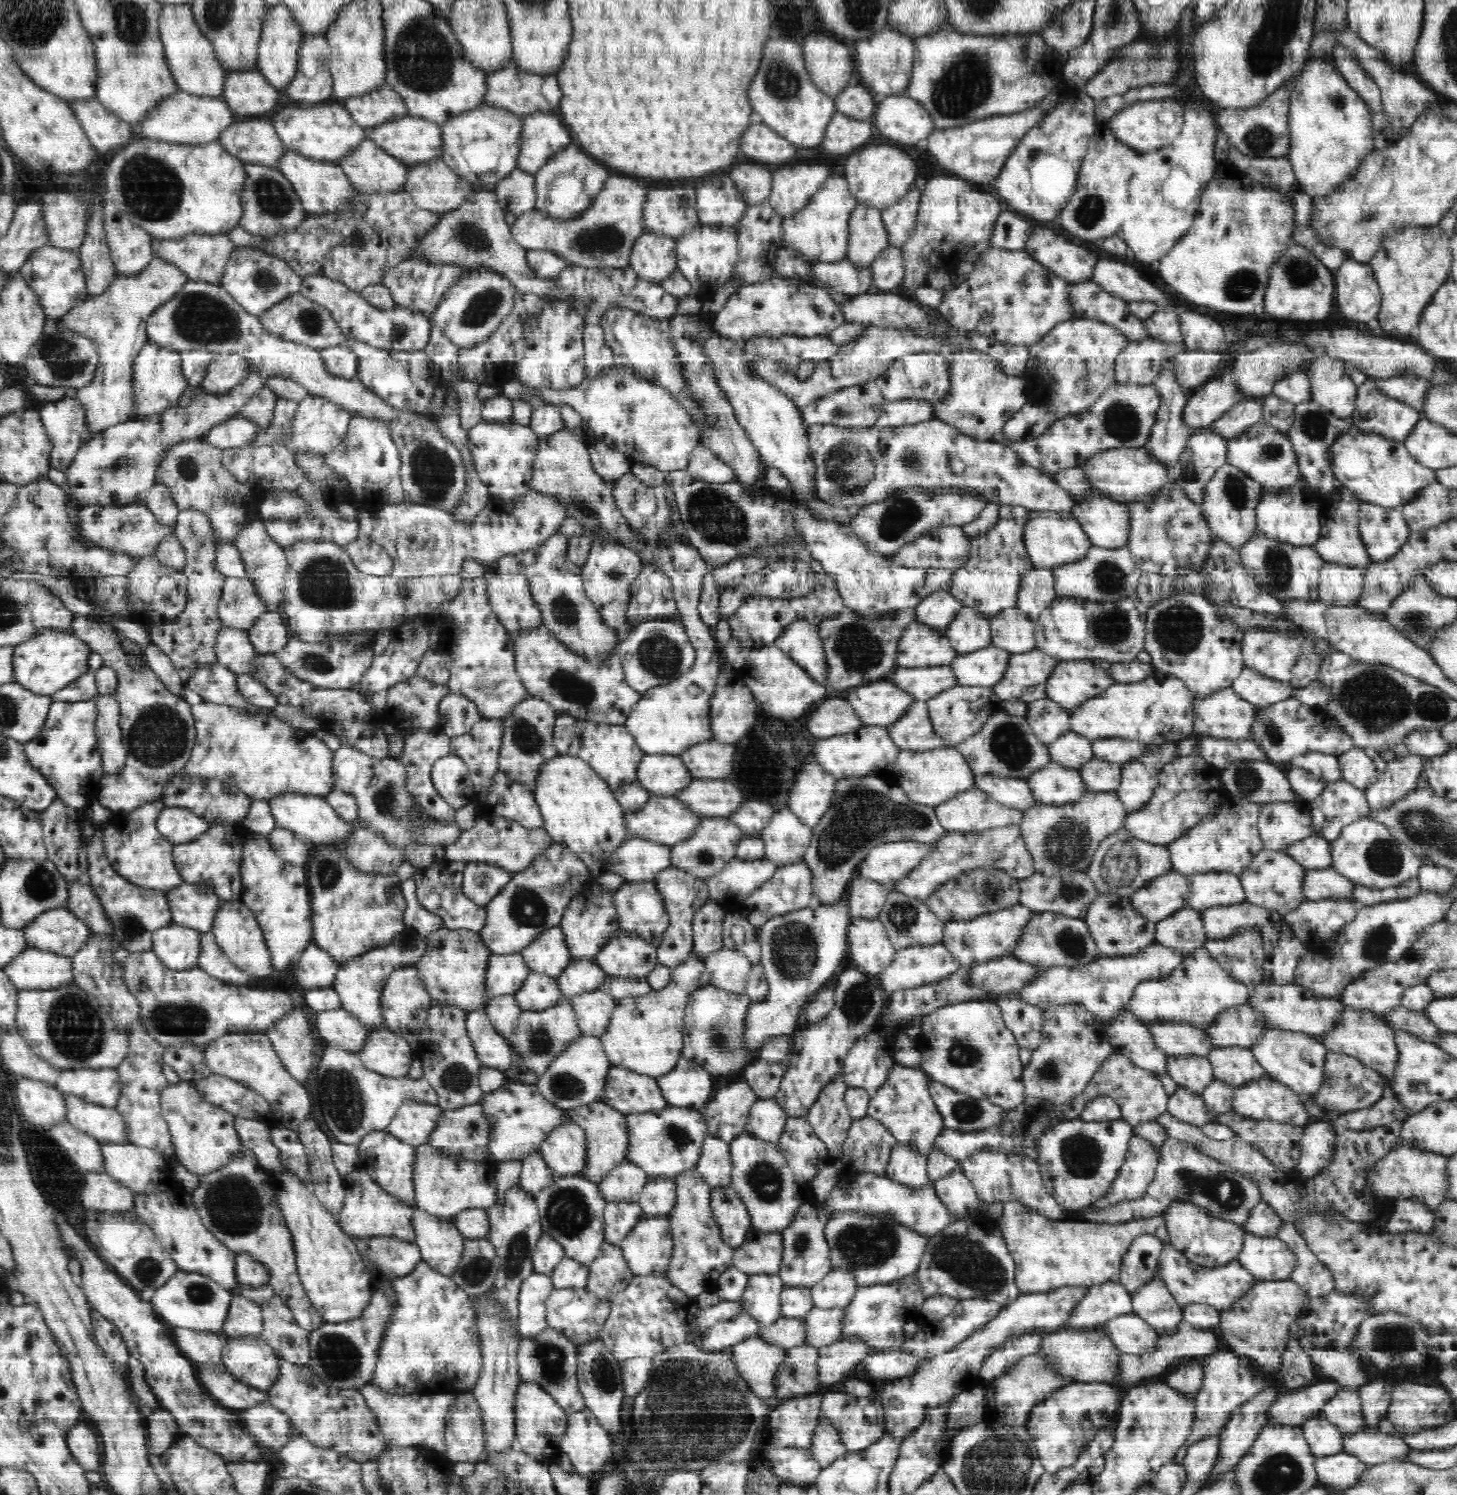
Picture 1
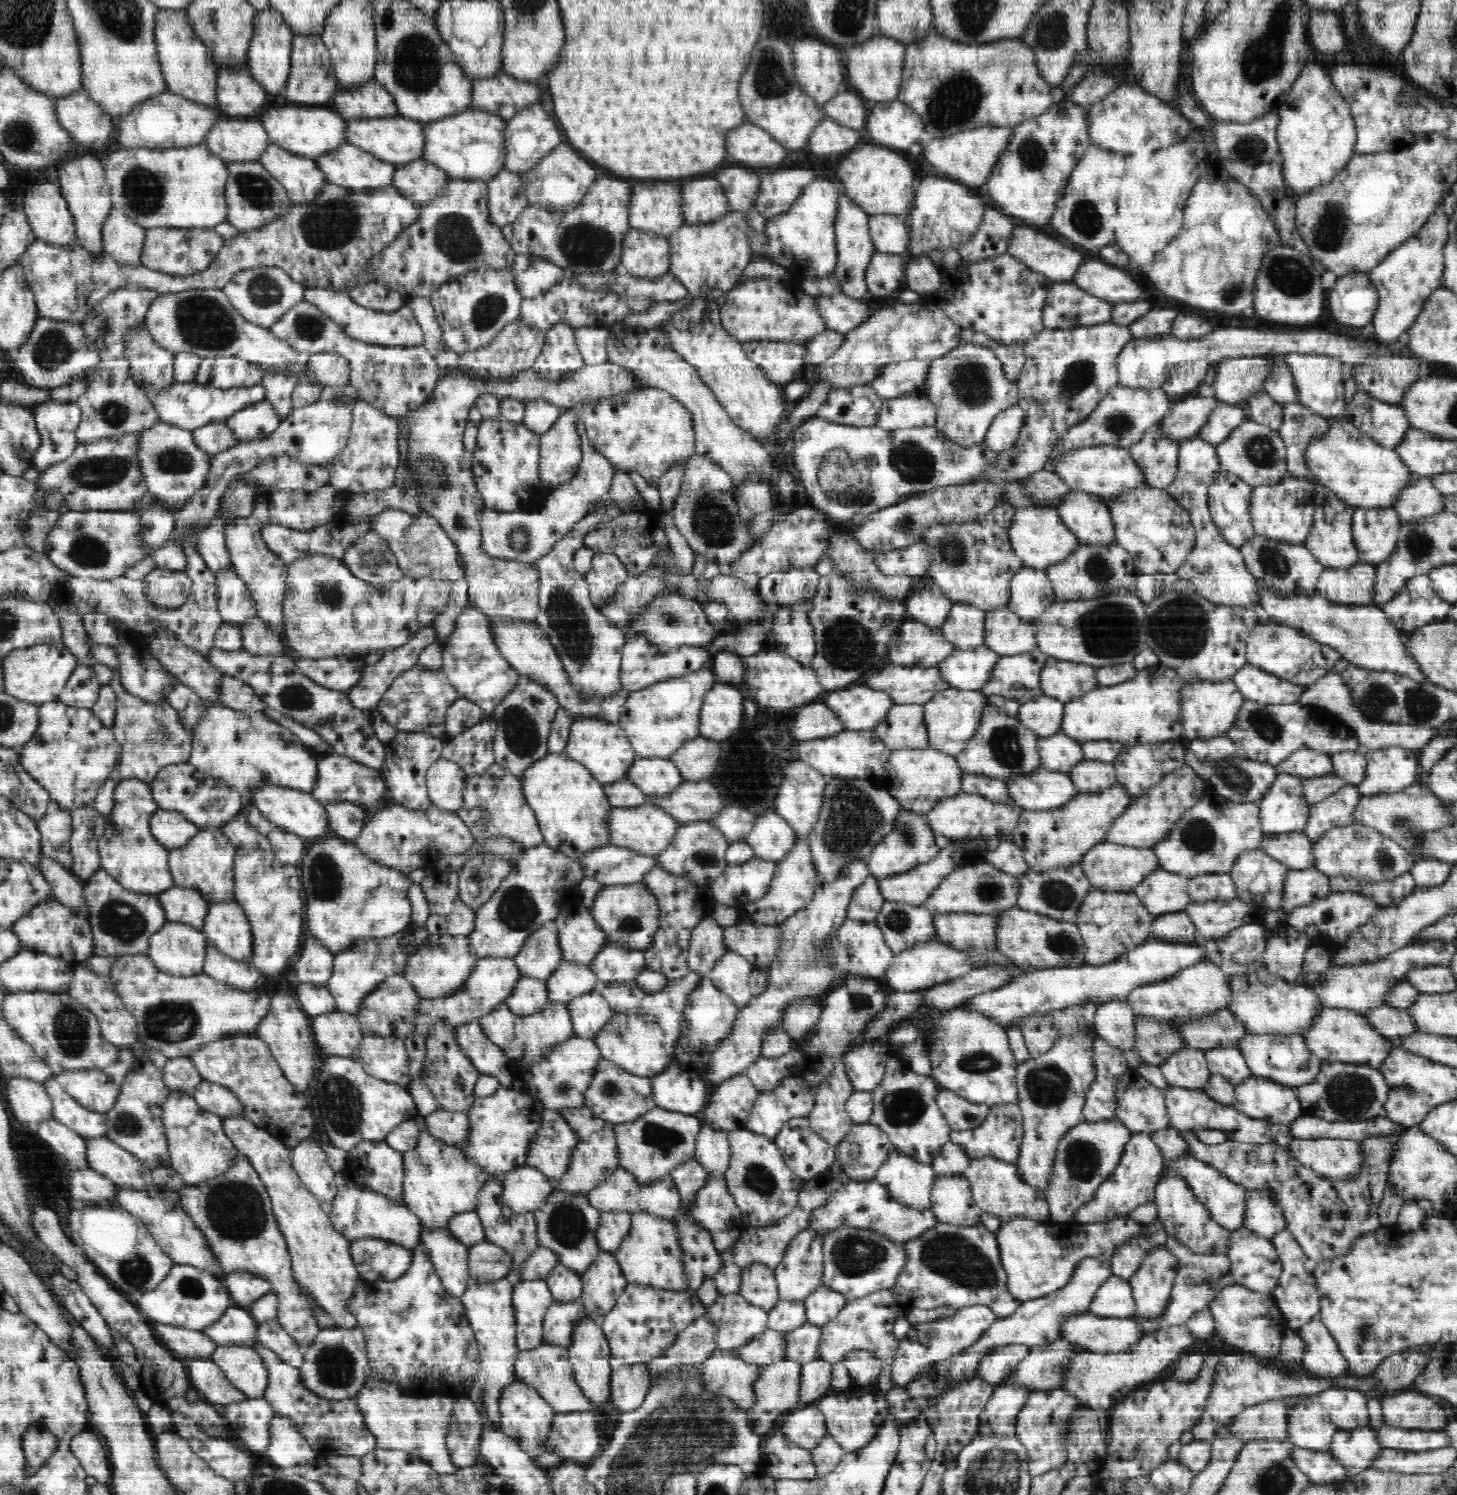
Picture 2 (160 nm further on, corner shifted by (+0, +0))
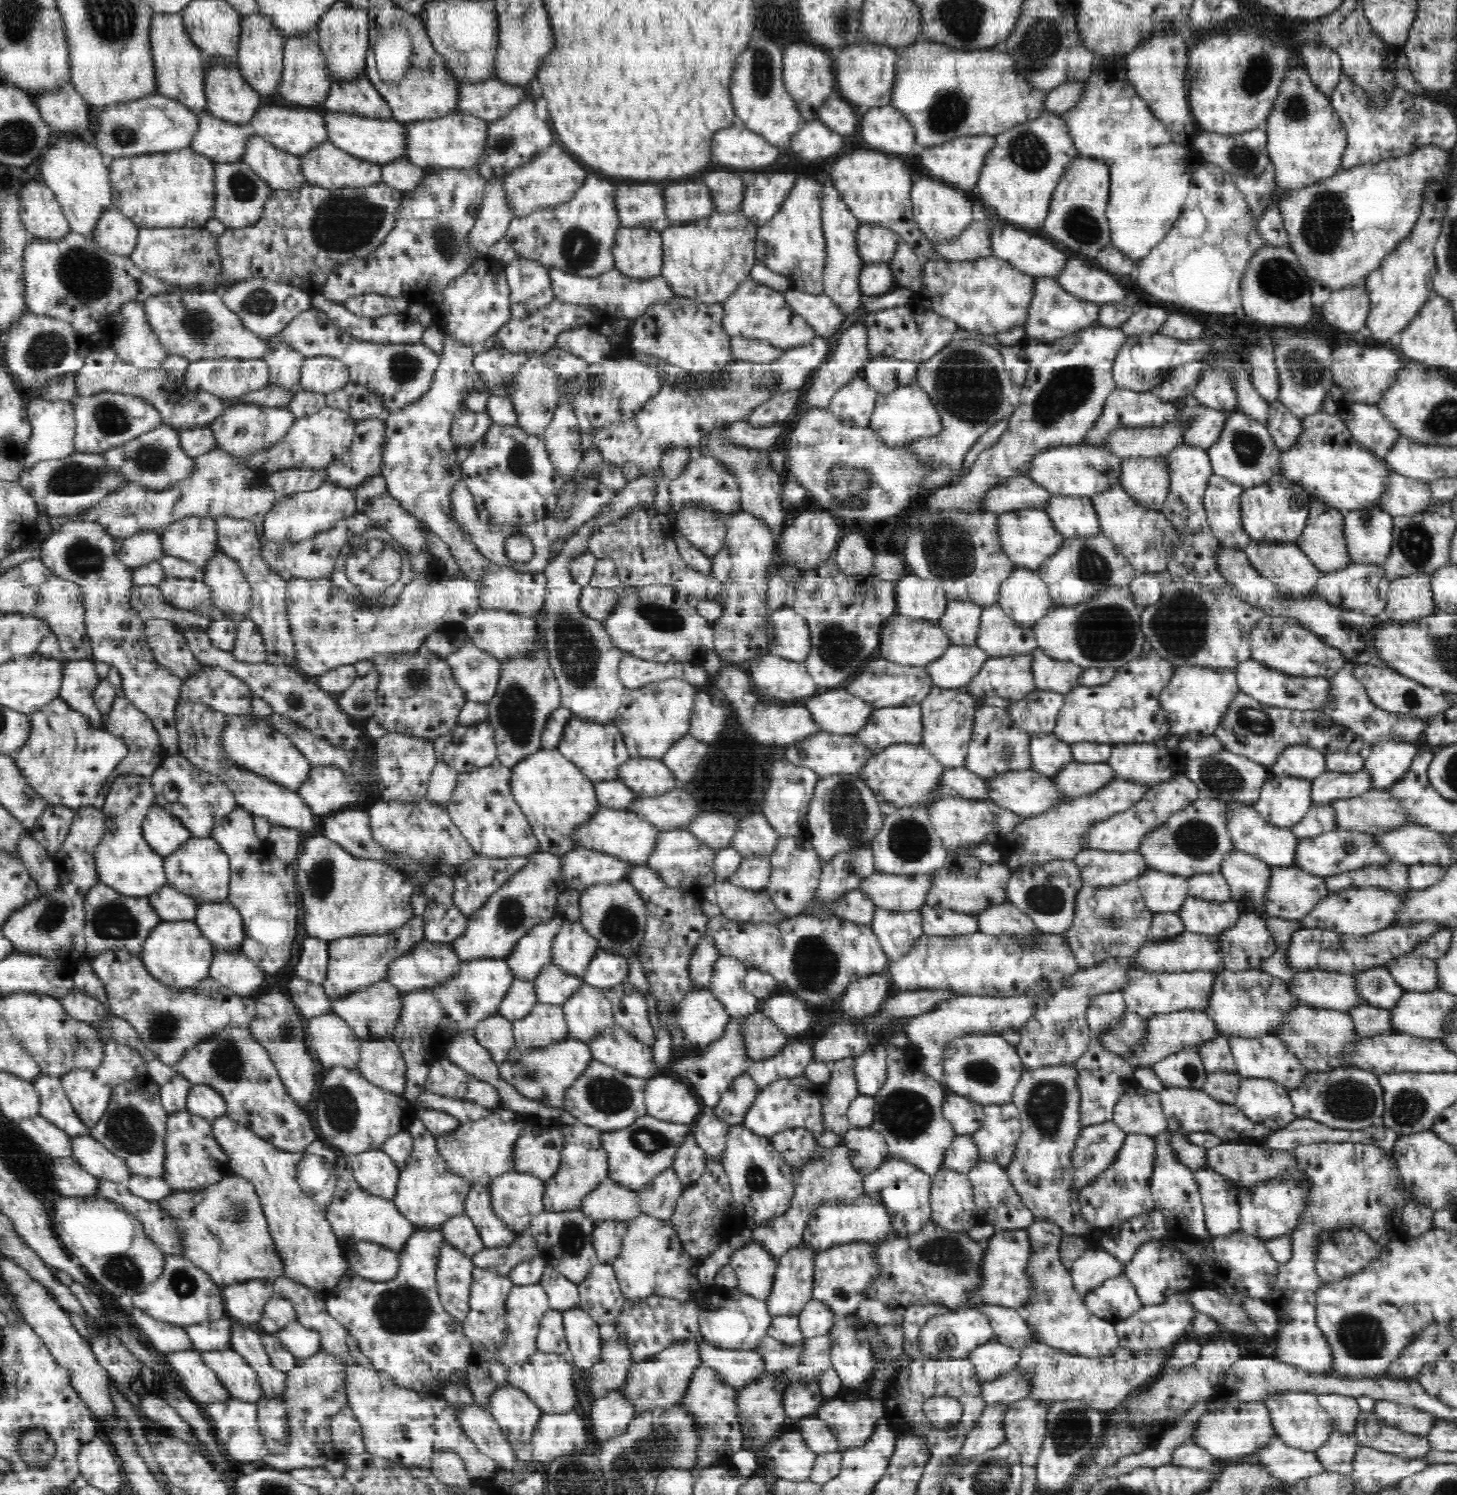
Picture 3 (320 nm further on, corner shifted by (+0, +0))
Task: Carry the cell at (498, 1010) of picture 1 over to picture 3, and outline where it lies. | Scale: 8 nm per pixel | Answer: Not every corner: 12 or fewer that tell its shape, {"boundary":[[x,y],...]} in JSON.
{"boundary":[[498,1014],[472,1031],[494,1062],[515,1047],[512,1021]]}

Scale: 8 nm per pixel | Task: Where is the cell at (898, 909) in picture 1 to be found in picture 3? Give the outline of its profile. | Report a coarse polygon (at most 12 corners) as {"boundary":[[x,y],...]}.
{"boundary":[[877,909],[870,925],[888,960],[924,935],[920,911]]}

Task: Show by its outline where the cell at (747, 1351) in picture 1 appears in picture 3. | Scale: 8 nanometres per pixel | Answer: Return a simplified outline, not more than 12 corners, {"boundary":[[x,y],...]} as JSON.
{"boundary":[[700,1365],[680,1403],[699,1432],[696,1471],[727,1462],[745,1436],[738,1390]]}

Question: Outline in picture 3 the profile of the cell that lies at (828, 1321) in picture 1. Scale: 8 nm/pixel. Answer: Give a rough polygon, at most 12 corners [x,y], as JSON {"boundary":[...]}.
{"boundary":[[767,1334],[755,1348],[767,1372],[798,1364],[802,1344],[788,1346]]}

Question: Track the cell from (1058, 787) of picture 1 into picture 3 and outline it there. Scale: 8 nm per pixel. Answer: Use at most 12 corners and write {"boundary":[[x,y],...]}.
{"boundary":[[1031,769],[986,779],[988,800],[1024,819],[1065,799]]}

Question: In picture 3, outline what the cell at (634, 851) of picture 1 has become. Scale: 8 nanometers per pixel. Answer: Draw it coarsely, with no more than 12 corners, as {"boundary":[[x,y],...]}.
{"boundary":[[577,847],[561,856],[566,889],[625,880],[627,860]]}

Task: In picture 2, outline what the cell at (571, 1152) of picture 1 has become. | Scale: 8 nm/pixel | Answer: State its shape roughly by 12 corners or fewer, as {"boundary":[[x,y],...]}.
{"boundary":[[559,1111],[542,1112],[525,1164],[557,1181],[577,1142]]}

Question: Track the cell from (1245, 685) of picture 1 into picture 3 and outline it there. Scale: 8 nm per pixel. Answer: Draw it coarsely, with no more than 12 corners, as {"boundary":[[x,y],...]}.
{"boundary":[[1252,658],[1239,690],[1268,706],[1320,711],[1324,677],[1287,675]]}

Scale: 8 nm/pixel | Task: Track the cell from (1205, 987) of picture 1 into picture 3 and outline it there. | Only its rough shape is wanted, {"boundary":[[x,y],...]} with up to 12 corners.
{"boundary":[[1216,972],[1140,973],[1121,990],[1149,1019],[1203,1011]]}

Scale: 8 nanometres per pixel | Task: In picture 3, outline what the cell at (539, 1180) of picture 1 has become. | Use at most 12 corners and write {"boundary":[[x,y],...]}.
{"boundary":[[514,1170],[491,1182],[491,1207],[510,1230],[544,1211],[545,1181]]}

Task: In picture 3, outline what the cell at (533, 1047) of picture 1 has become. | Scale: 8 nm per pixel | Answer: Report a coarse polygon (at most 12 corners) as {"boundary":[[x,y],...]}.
{"boundary":[[536,1003],[512,1024],[518,1049],[569,1038],[561,1005]]}

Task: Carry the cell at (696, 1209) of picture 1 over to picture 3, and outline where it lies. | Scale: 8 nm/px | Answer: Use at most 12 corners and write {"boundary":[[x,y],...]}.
{"boundary":[[694,1133],[678,1147],[673,1169],[684,1188],[702,1176],[708,1156]]}

